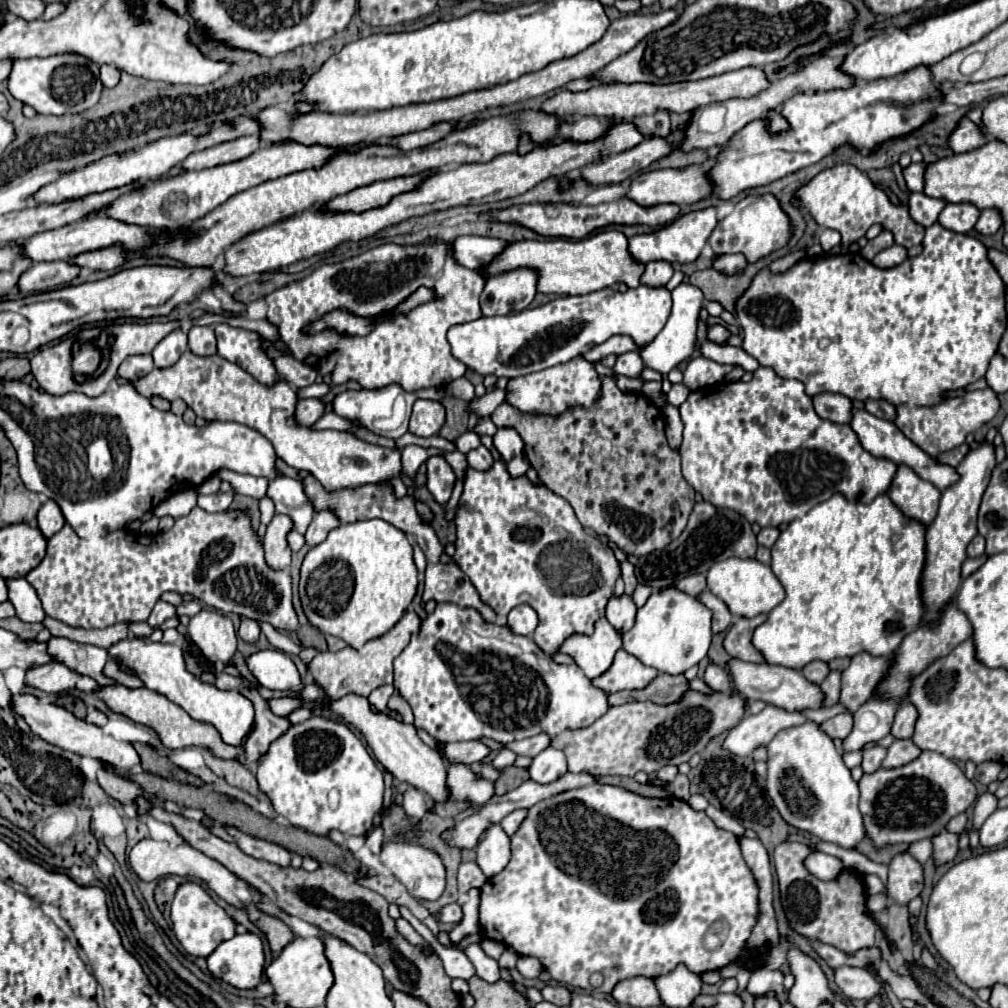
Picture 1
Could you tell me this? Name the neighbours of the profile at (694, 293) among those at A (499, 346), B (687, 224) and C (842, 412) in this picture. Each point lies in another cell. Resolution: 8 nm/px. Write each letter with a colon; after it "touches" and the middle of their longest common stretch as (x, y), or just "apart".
A: touches (663, 325)
B: apart
C: apart

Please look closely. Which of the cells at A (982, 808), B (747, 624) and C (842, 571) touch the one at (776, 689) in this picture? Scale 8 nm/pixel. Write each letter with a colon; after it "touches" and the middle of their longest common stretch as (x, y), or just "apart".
A: apart
B: touches (748, 661)
C: touches (794, 669)

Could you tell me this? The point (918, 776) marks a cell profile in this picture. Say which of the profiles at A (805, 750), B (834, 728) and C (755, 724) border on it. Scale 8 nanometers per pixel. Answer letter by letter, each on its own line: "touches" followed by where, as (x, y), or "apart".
A: touches (860, 810)
B: apart
C: apart

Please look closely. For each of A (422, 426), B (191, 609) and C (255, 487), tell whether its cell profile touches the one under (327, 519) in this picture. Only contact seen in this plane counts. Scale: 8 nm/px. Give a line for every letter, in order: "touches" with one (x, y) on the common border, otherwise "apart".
A: apart
B: apart
C: apart

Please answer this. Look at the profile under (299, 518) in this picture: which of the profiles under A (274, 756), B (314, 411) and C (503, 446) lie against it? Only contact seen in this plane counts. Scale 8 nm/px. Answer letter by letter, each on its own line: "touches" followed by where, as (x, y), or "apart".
A: apart
B: apart
C: apart

